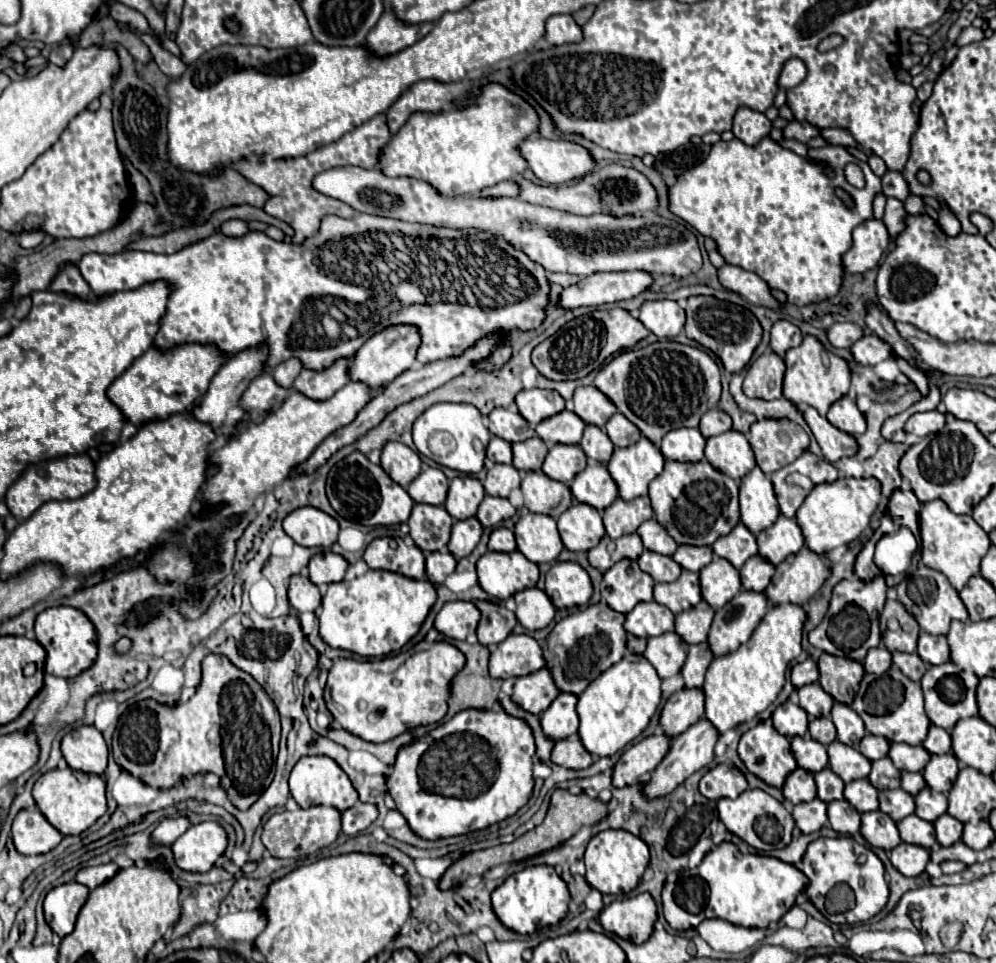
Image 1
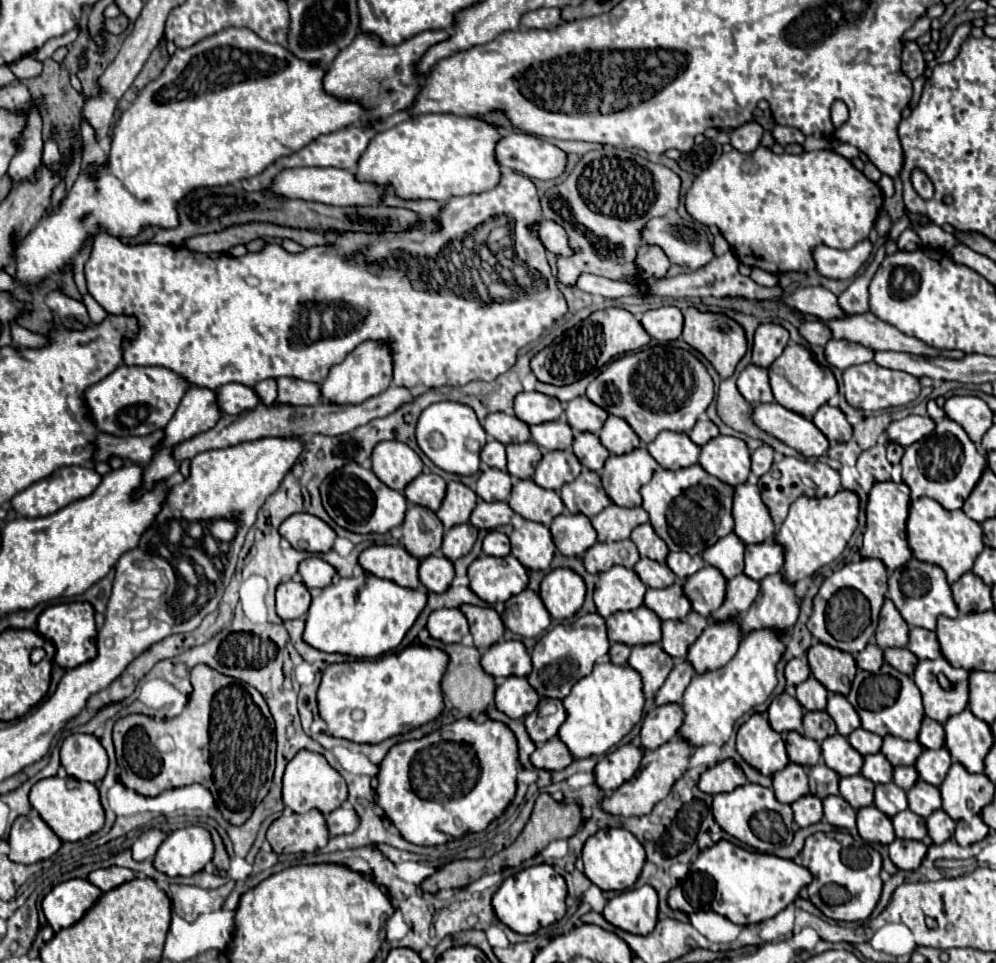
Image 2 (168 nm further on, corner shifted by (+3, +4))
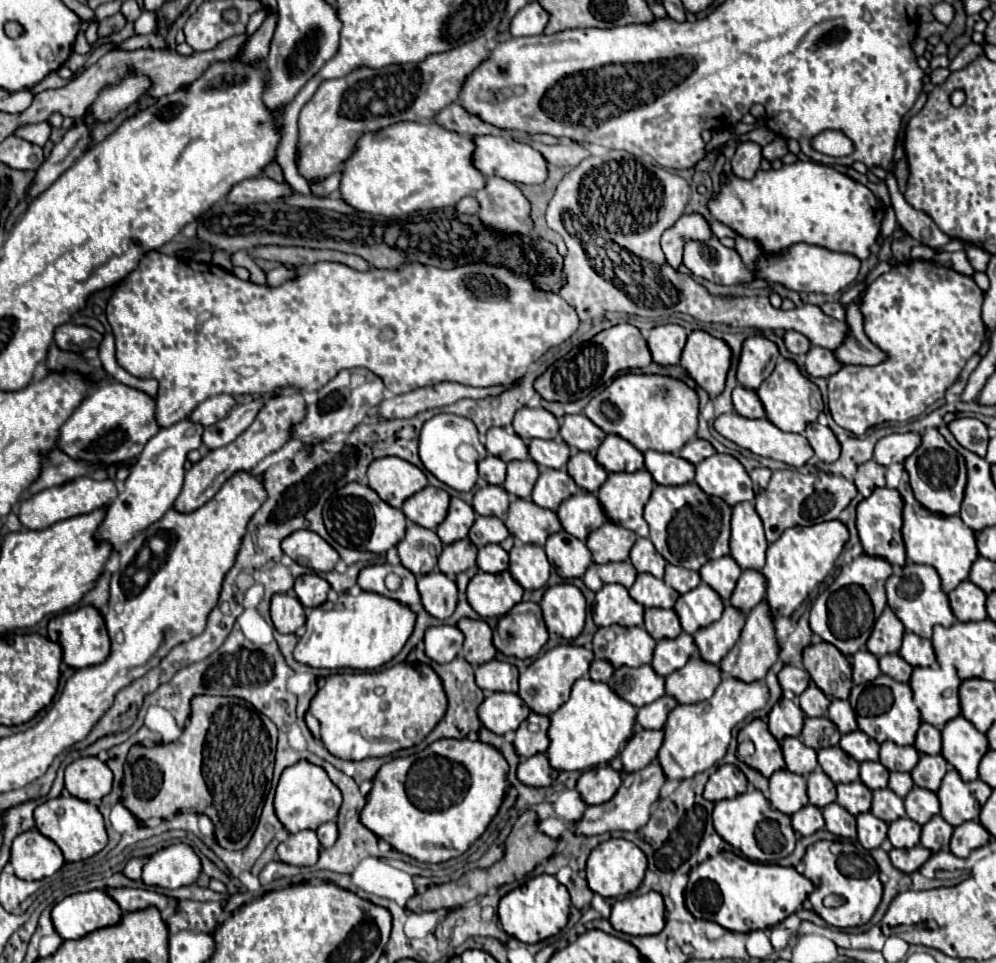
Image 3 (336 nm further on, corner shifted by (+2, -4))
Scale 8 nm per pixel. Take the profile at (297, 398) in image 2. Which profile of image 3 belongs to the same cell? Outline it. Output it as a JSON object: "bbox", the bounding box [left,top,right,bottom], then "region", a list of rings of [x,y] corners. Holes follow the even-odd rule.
{"bbox":[174,393,306,513],"region":[[[302,393],[270,397],[266,401],[266,407],[262,407],[262,411],[258,413],[258,419],[254,419],[254,423],[238,439],[234,439],[234,443],[228,443],[226,447],[204,453],[202,461],[198,461],[196,465],[192,465],[190,471],[186,471],[184,489],[178,495],[174,507],[182,513],[188,513],[188,511],[202,507],[208,499],[212,499],[218,493],[222,483],[230,475],[234,475],[234,471],[250,471],[266,455],[278,451],[278,447],[282,447],[292,437],[292,427],[298,425],[304,419],[304,415],[306,415],[306,401],[304,401]]]}

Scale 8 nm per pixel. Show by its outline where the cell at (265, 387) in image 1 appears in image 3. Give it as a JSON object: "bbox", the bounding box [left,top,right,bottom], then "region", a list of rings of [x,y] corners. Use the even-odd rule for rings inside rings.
{"bbox":[190,395,236,427],"region":[[[214,395],[210,399],[206,399],[204,403],[200,403],[190,419],[194,419],[196,423],[202,423],[204,427],[210,427],[214,423],[218,423],[220,419],[224,419],[226,415],[230,415],[230,411],[236,407],[236,399],[232,395]]]}

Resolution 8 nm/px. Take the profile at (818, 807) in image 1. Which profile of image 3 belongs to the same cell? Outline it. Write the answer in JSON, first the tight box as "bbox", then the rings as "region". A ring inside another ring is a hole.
{"bbox":[792,805,824,835],"region":[[[806,805],[802,807],[800,811],[796,811],[792,815],[792,829],[798,833],[798,835],[812,835],[816,833],[818,829],[824,827],[824,817],[822,817],[822,811],[814,805]]]}

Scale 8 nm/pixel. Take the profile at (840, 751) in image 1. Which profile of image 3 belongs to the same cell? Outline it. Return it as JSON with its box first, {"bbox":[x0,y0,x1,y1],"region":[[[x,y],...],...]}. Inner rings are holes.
{"bbox":[818,747,860,783],"region":[[[826,747],[818,751],[818,763],[834,783],[858,781],[860,763],[850,755],[846,755],[840,747]]]}

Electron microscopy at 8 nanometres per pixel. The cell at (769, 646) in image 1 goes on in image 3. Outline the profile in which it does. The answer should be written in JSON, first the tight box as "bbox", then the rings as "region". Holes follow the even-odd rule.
{"bbox":[658,675,768,779],"region":[[[724,675],[714,695],[706,701],[692,705],[676,705],[670,711],[664,725],[664,743],[658,753],[658,761],[668,779],[694,777],[700,771],[718,763],[730,745],[732,727],[744,721],[750,713],[764,709],[768,703],[768,687],[764,681],[740,681],[732,675]]]}

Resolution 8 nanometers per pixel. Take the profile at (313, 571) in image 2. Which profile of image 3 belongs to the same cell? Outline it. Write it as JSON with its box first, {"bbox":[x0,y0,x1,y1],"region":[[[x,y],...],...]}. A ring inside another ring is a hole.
{"bbox":[294,573,330,607],"region":[[[306,573],[296,579],[294,591],[304,607],[318,607],[326,601],[326,595],[330,591],[330,583],[322,577],[318,577],[316,573]]]}

